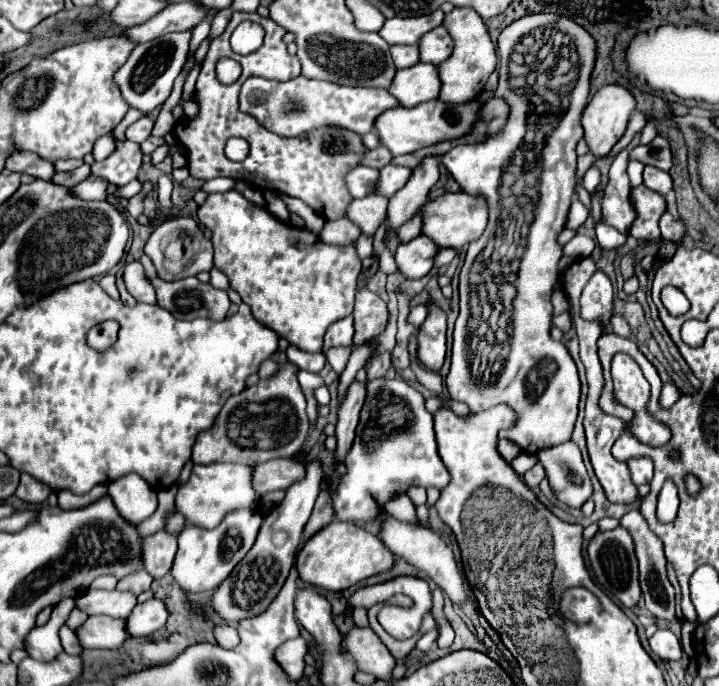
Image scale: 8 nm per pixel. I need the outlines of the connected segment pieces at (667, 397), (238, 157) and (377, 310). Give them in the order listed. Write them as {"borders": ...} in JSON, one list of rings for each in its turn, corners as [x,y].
{"borders":[[[[668,381],[668,383],[664,383],[664,387],[662,387],[662,395],[660,395],[660,405],[662,407],[670,407],[670,405],[674,405],[674,401],[678,401],[680,399],[680,389],[674,385],[674,381]]],[[[230,138],[224,149],[225,155],[232,161],[242,161],[249,153],[249,144],[242,138]]],[[[368,289],[356,291],[356,305],[354,305],[354,345],[362,345],[378,337],[388,323],[388,307],[386,303]]]]}

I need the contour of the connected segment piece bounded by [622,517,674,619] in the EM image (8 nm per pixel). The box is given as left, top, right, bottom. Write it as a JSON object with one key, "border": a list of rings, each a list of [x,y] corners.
{"border":[[[642,517],[634,519],[632,523],[622,523],[624,529],[630,531],[634,539],[634,549],[640,565],[640,587],[642,587],[642,597],[646,603],[646,609],[656,615],[656,619],[674,619],[674,587],[668,581],[666,575],[666,557],[664,557],[664,545],[662,541],[648,529]]]}

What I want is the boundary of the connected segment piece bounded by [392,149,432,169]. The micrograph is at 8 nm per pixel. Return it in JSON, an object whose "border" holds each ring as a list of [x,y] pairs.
{"border":[[[420,149],[420,151],[410,153],[410,155],[400,155],[400,157],[394,157],[394,159],[392,159],[392,163],[414,169],[414,167],[418,167],[418,165],[420,165],[420,161],[422,161],[424,157],[428,157],[428,155],[432,155],[428,149]]]}

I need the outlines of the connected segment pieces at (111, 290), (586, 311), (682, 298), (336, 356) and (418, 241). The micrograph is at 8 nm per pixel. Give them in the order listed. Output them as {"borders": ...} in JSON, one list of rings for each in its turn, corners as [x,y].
{"borders":[[[[104,275],[104,277],[100,279],[100,285],[102,285],[102,289],[104,289],[112,299],[118,299],[118,297],[120,297],[118,287],[116,287],[116,277],[114,277],[114,275]]],[[[600,270],[584,287],[580,305],[584,319],[598,319],[608,327],[610,317],[613,315],[613,286],[610,279]]],[[[672,285],[662,289],[662,303],[674,317],[684,315],[690,309],[690,301],[686,299],[686,295],[678,287],[672,287]]],[[[330,349],[330,351],[326,351],[326,359],[338,375],[344,371],[344,365],[348,363],[348,357],[350,357],[350,349]]],[[[420,235],[412,239],[410,243],[400,243],[396,249],[396,263],[402,275],[408,279],[422,279],[428,275],[434,267],[434,257],[438,253],[438,247],[430,237]]]]}

